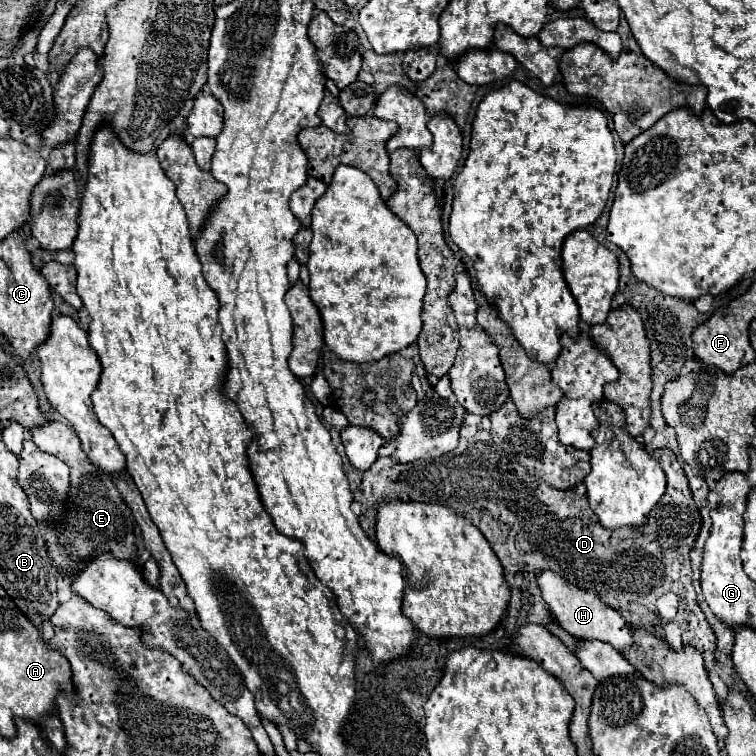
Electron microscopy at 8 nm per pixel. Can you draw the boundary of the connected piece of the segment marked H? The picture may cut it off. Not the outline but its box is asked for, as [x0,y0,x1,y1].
[537,571,633,651]

